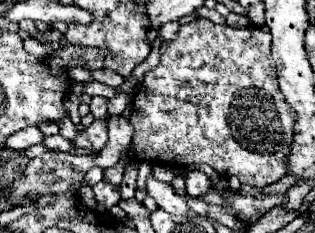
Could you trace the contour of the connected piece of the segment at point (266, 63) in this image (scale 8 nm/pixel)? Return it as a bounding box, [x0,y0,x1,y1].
[130,18,294,188]

